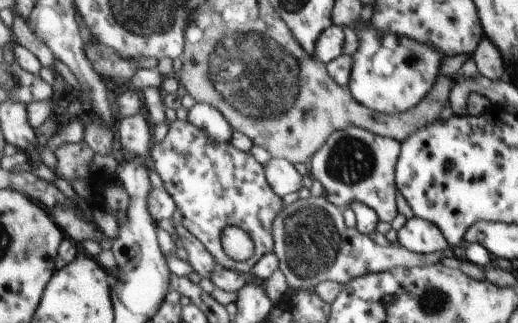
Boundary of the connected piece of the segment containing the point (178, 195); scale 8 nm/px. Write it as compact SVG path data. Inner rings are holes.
M177 119L170 124L170 132L165 141L154 144L151 162L152 168L155 168L166 181L168 192L181 210L184 216L184 226L209 248L221 266L250 275L250 271L259 264L261 258L275 252L277 242L274 238L274 223L286 206L283 204L283 196L271 187L266 167L261 162L257 162L253 154L241 152L239 148L235 148L229 142L215 143L214 139L206 134L206 131L200 130L188 120ZM231 227L243 228L256 243L256 254L249 261L234 260L226 252L223 238L225 231Z

